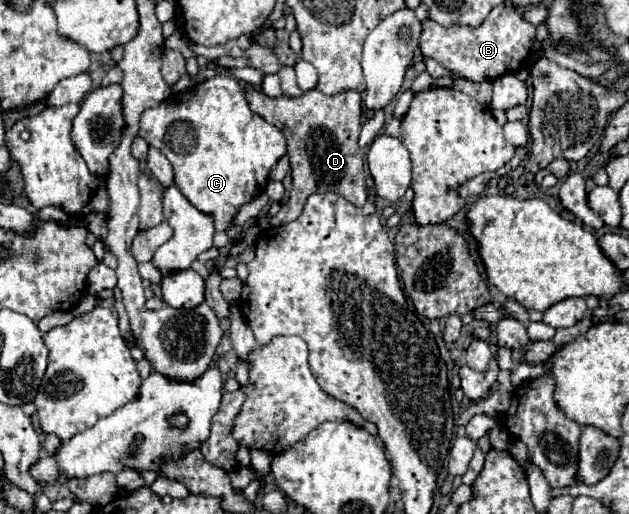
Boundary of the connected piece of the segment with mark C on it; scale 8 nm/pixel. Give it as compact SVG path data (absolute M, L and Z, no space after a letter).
M230 75L206 79L184 93L170 95L158 107L146 109L140 119L138 135L168 157L174 167L176 187L196 209L214 217L216 231L226 231L238 209L264 191L272 165L286 155L286 139L282 131L250 109L246 101L246 85Z

